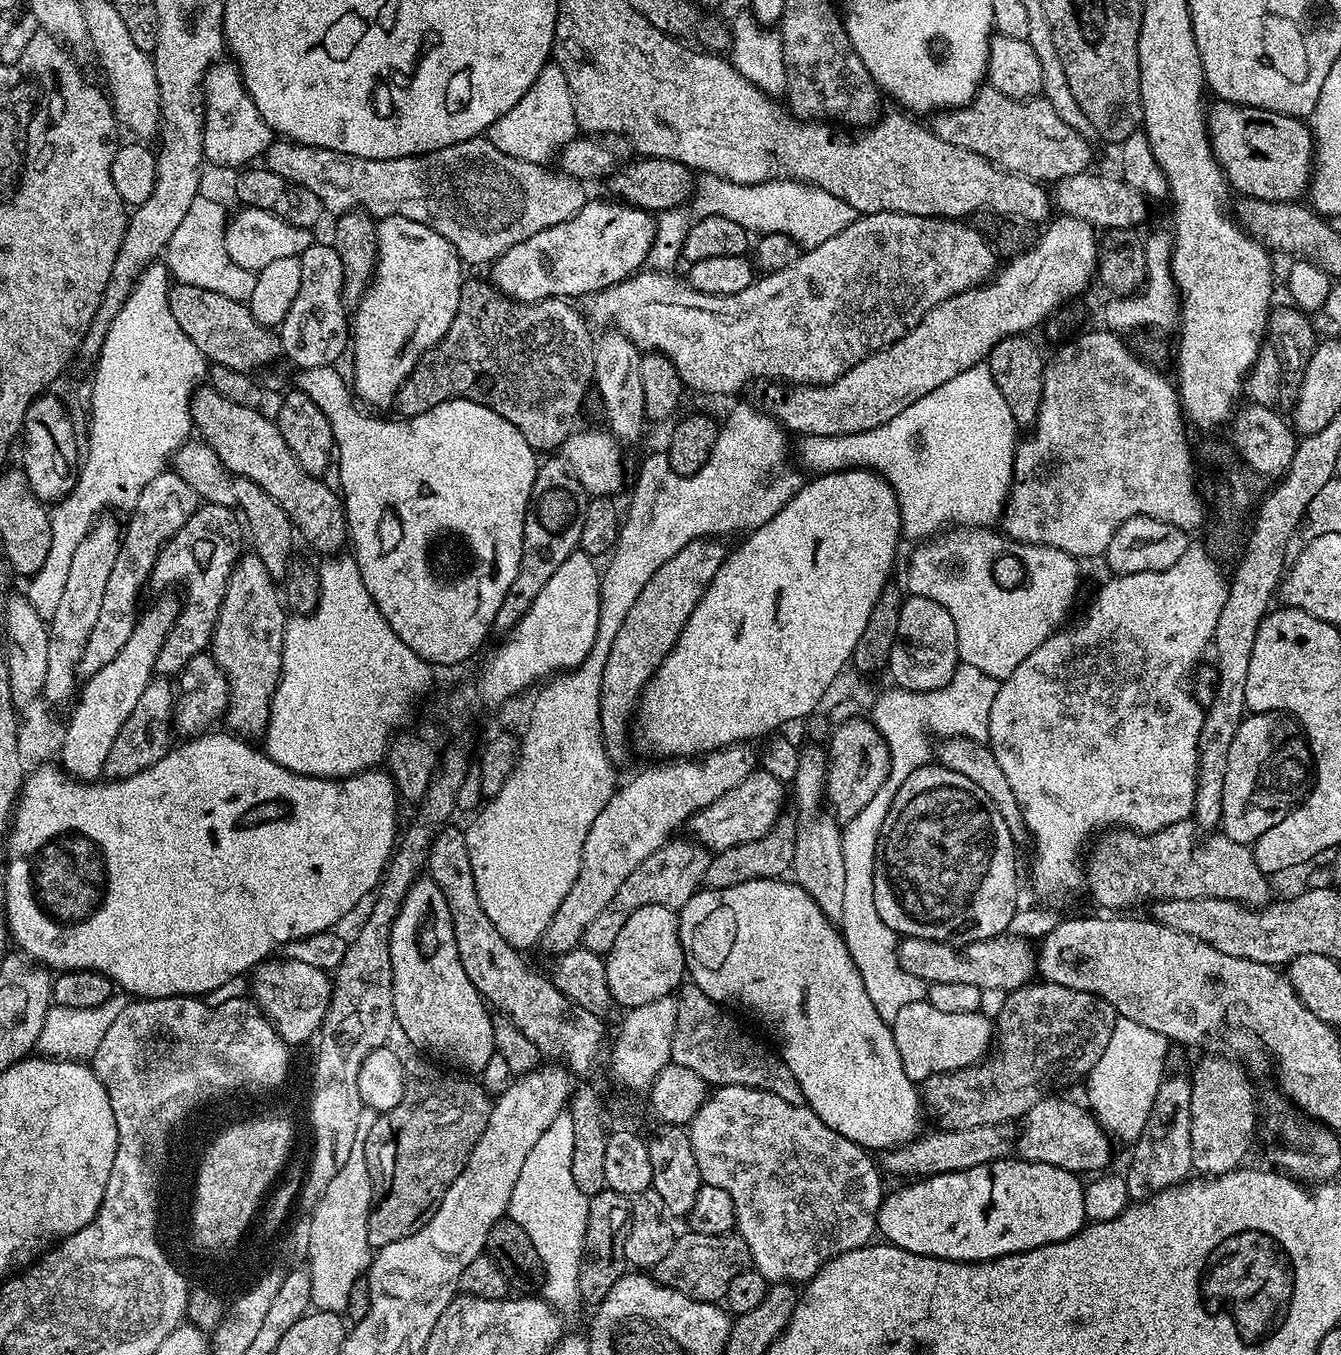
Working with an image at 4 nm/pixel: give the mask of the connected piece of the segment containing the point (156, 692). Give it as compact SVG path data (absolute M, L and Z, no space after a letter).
M154 678L142 690L142 698L138 698L134 710L130 710L130 718L122 722L122 730L118 730L118 738L114 738L114 746L110 746L110 754L106 754L103 775L108 780L125 780L158 762L173 747L174 684L168 678Z

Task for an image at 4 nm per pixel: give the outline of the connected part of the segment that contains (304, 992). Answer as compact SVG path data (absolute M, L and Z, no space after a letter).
M269 959L257 964L250 976L250 996L269 1022L276 1027L276 1032L289 1046L304 1044L320 1031L328 1003L331 1002L333 981L329 973L307 965L306 962Z

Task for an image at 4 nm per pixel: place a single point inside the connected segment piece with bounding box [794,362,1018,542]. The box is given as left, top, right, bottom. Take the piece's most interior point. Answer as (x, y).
(948, 457)

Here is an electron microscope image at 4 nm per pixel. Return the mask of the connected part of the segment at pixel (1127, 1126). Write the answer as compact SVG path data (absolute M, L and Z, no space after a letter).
M1130 1018L1117 1019L1114 1034L1110 1034L1106 1050L1102 1050L1102 1058L1094 1062L1086 1077L1087 1107L1109 1137L1134 1142L1142 1134L1154 1106L1154 1094L1158 1094L1158 1086L1166 1075L1164 1063L1168 1060L1168 1048L1170 1041L1155 1030L1130 1022Z

